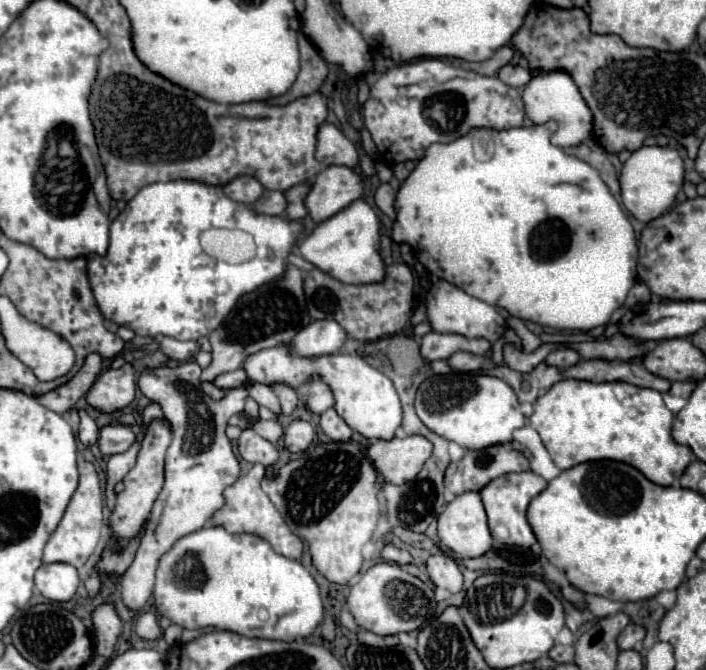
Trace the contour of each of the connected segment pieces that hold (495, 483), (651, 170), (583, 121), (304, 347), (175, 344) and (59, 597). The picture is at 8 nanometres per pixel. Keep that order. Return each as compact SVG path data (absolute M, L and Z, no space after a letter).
M520 472L520 474L508 474L492 480L488 488L480 490L486 514L488 514L488 526L492 530L493 543L495 548L517 546L520 548L530 548L536 544L536 536L526 520L526 510L532 498L536 498L548 482L540 478L534 472Z
M642 146L640 150L632 152L632 156L624 162L624 168L620 172L622 202L636 220L650 222L674 204L678 190L682 188L682 182L684 160L676 150L662 146Z
M548 72L548 74L532 76L532 80L524 86L522 100L524 100L526 116L534 124L546 124L548 120L558 122L558 130L550 138L552 144L566 148L566 146L578 146L584 138L590 138L590 134L592 134L592 112L584 104L584 98L580 96L574 80L566 72Z
M314 320L306 328L302 328L290 342L290 350L294 356L300 358L316 358L334 354L342 344L346 336L340 324L336 320Z
M162 338L160 348L168 358L184 362L184 360L192 358L192 354L196 352L196 342L180 342L176 338Z
M56 562L56 564L42 564L36 570L34 584L44 598L54 602L66 602L76 594L80 580L76 568L72 568L70 564Z

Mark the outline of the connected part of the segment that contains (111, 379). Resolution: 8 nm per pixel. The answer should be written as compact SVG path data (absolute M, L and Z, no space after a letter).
M124 364L124 366L118 368L118 370L114 370L114 368L104 370L104 372L96 378L94 386L88 390L86 402L88 402L92 408L96 408L98 412L102 412L102 414L112 414L112 412L116 412L116 410L126 408L126 406L134 400L134 396L136 396L136 372L134 372L134 368L132 368L130 364Z

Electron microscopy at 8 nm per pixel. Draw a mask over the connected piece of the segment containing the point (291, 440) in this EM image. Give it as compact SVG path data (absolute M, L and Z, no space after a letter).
M294 420L286 430L284 430L284 444L286 450L292 454L306 452L308 446L312 444L316 436L316 430L310 426L310 422L304 420Z

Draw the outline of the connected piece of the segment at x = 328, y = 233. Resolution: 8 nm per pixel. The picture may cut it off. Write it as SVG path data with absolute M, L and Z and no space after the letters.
M354 200L336 216L316 224L298 244L298 252L304 260L344 284L370 284L380 282L380 276L384 276L384 262L378 254L378 216L362 200Z

